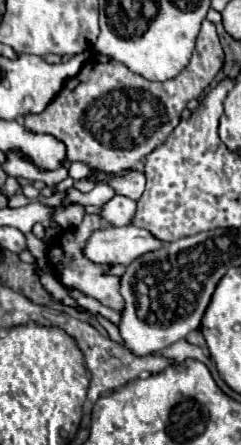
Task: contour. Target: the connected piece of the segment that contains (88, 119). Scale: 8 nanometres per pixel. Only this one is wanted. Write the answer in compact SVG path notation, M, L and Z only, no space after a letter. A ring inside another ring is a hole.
M210 20L202 22L190 64L172 80L150 82L104 54L92 54L82 70L64 84L60 94L42 114L24 116L24 126L34 134L50 134L66 146L66 162L82 162L92 170L120 174L144 160L158 142L178 126L180 114L192 98L200 98L220 72L224 52ZM156 136L160 138L156 142ZM154 142L154 144L148 144Z

